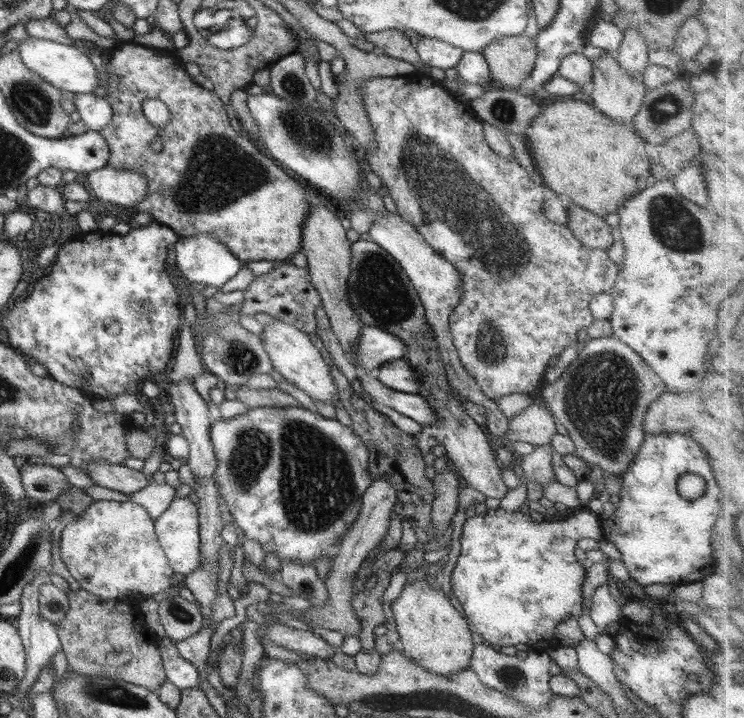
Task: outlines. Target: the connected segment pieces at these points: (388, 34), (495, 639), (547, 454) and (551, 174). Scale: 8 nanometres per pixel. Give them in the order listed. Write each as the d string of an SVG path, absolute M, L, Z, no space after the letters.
M384 30L382 32L365 32L364 39L374 44L374 53L384 54L397 60L404 60L415 66L417 74L427 68L421 62L418 52L409 40L409 34L400 30Z
M498 508L497 510L488 509L488 512L483 516L476 514L474 518L460 519L460 526L464 528L462 539L460 540L462 549L460 550L460 556L458 556L456 569L450 576L451 590L453 591L454 596L460 601L462 610L464 610L464 614L466 614L467 622L472 626L476 633L482 635L486 644L496 646L496 648L525 644L536 652L544 653L556 648L557 642L554 635L554 628L558 626L564 618L578 618L580 614L584 612L582 584L585 582L587 570L585 570L585 566L576 559L574 550L578 545L578 540L581 540L582 538L594 538L598 541L602 541L604 532L599 516L596 516L592 511L586 509L583 510L581 508L579 512L574 511L569 517L564 517L565 519L561 521L556 521L551 518L550 521L545 520L543 522L535 522L530 515L527 516L519 511L506 512L506 510Z
M550 444L536 446L532 453L516 458L520 462L527 480L536 482L543 488L544 484L555 479L550 449L552 449Z
M578 97L568 102L550 99L542 114L538 114L532 124L528 124L525 142L543 184L567 201L568 220L565 225L588 248L608 250L614 243L615 229L606 223L604 216L616 213L623 200L657 181L652 176L651 159L646 150L647 142L636 134L633 123L613 121L595 106L590 106Z

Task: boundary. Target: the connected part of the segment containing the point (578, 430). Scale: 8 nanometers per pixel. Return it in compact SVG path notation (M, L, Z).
M593 338L585 343L578 356L555 383L543 383L541 396L548 402L552 414L568 430L568 436L575 444L574 456L582 458L590 468L598 466L604 475L622 477L636 452L644 442L644 416L654 399L667 391L666 383L646 364L646 361L618 338Z

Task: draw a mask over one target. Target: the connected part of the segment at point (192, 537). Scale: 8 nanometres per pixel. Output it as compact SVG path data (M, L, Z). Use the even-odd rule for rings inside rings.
M175 498L169 508L155 521L155 534L160 540L162 551L165 553L172 573L188 576L203 566L199 512L190 498Z

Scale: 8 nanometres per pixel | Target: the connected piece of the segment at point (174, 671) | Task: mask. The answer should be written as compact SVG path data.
M160 638L157 644L160 655L162 655L162 665L164 665L167 682L171 682L181 691L199 688L200 672L198 672L198 668L180 656L175 642L168 638Z

